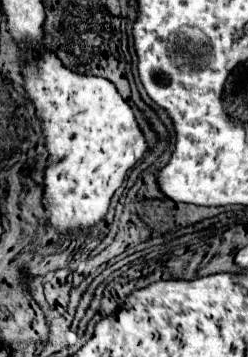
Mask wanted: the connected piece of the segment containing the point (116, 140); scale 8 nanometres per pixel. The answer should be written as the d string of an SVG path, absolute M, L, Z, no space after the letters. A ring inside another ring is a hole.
M46 54L36 62L26 62L22 68L22 76L26 92L36 106L36 116L40 120L46 148L50 154L44 172L44 206L48 212L48 222L56 228L58 234L74 228L94 226L104 218L106 210L110 208L110 200L124 182L126 172L148 150L146 140L132 114L132 108L126 100L122 100L112 82L108 82L106 78L72 72L64 68L54 54Z

